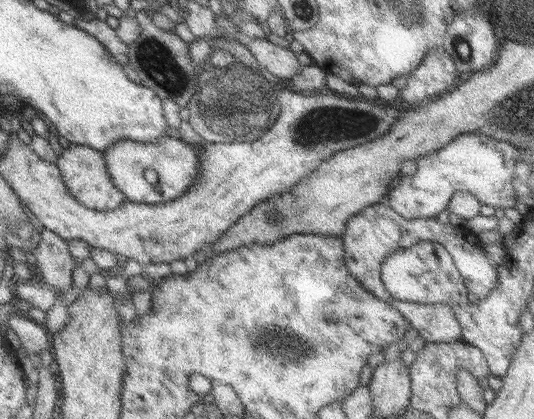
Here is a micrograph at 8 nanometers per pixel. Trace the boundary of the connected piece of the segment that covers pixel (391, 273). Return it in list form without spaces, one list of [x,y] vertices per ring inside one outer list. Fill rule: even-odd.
[[[417,242],[416,260],[384,260],[379,269],[384,290],[399,303],[438,305],[438,254],[434,242]]]

